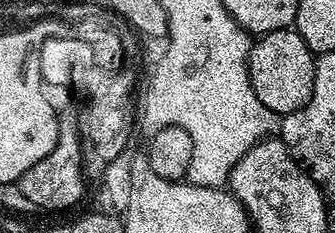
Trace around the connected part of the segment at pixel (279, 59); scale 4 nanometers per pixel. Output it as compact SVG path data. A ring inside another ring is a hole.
M293 28L261 35L251 45L248 56L248 76L252 92L260 96L260 104L273 114L285 116L304 108L314 91L314 64L316 55L304 44Z

